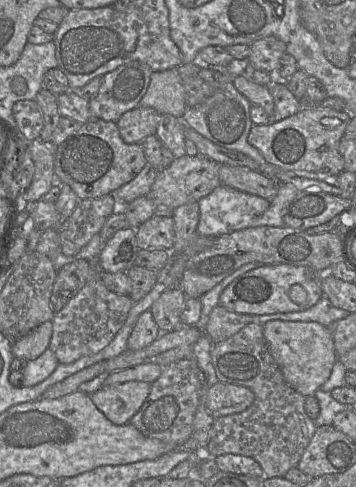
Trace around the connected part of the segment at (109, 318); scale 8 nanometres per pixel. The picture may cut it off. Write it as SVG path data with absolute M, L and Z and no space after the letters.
M98 260L88 261L92 262L91 277L52 319L52 335L48 348L53 351L59 364L70 364L83 356L100 352L123 326L134 304L129 296L109 291L100 278Z

